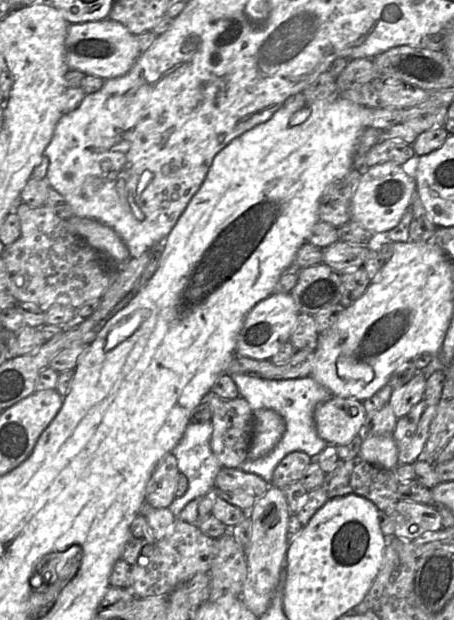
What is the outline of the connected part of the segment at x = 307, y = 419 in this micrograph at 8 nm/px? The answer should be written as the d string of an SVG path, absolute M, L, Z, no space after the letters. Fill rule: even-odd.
M231 374L230 377L238 388L239 396L248 402L253 413L260 409L272 409L282 416L286 424L281 440L269 454L255 460L246 459L239 469L258 475L270 484L276 466L287 454L295 451L304 452L316 460L329 445L317 433L314 410L319 404L331 399L333 394L311 376L285 380L270 380L242 374Z

